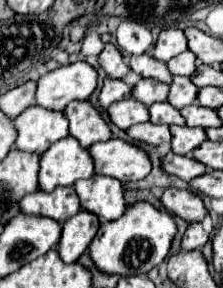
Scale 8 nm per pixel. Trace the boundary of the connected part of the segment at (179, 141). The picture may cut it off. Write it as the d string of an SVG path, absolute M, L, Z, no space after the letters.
M173 125L171 135L173 135L171 149L177 155L189 155L193 149L197 149L207 139L203 127L179 127L179 125Z

